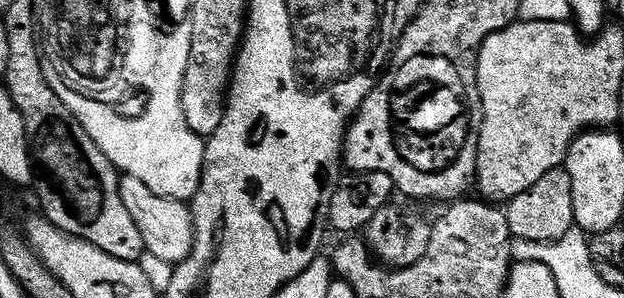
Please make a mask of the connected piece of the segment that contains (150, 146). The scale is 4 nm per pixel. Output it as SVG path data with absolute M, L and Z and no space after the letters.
M77 45L77 57L61 57L61 53L73 53L73 49L43 49L44 60L41 69L45 73L47 83L63 99L66 107L73 112L73 117L91 135L91 139L107 155L107 159L115 166L118 174L140 179L147 183L155 195L170 197L176 201L192 202L199 191L203 159L205 158L205 141L187 127L183 115L181 92L183 79L163 77L159 69L171 69L173 65L157 65L157 69L143 69L141 81L131 83L131 64L123 63L117 69L93 69L93 57L81 57L81 53L89 53L89 45L81 49Z

